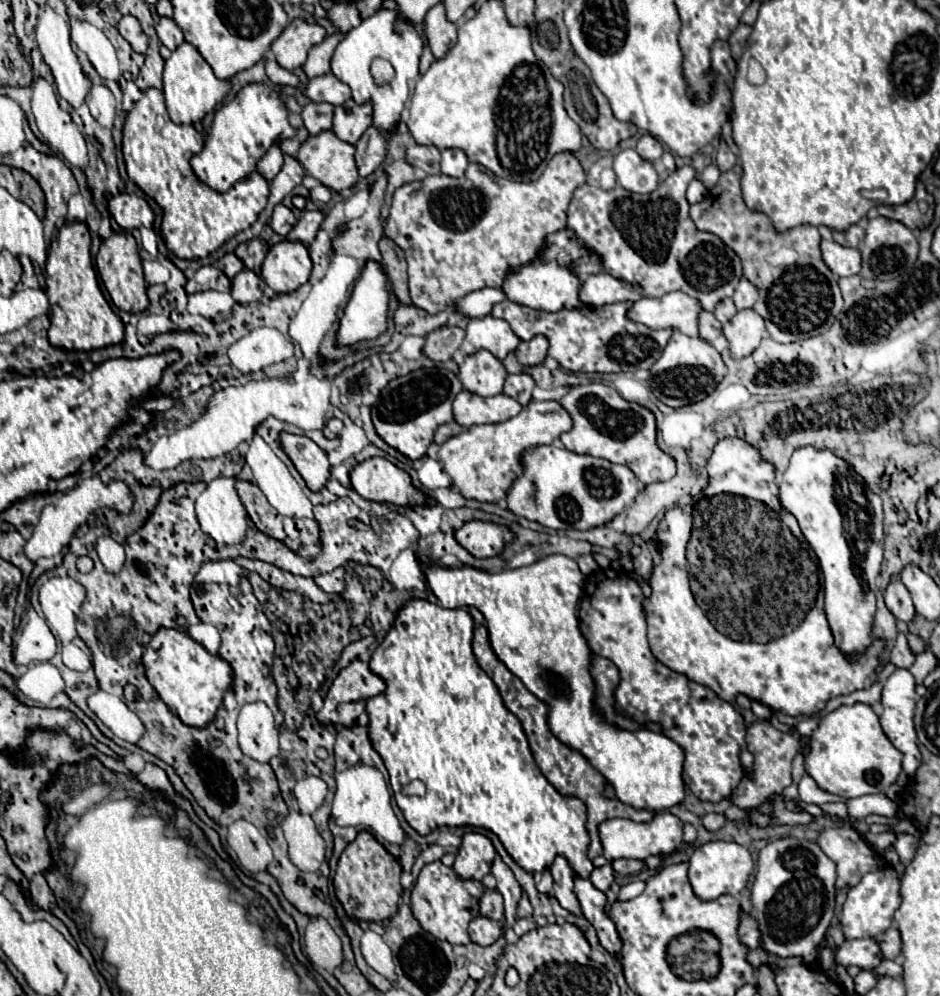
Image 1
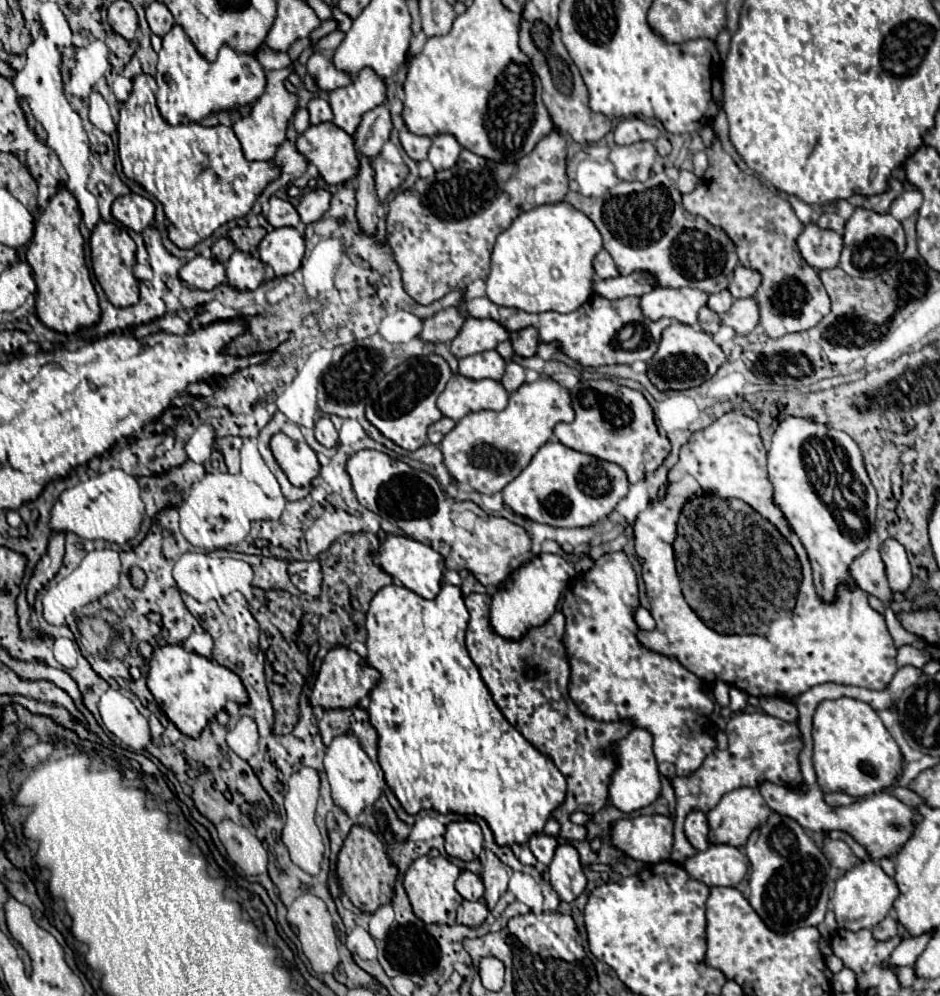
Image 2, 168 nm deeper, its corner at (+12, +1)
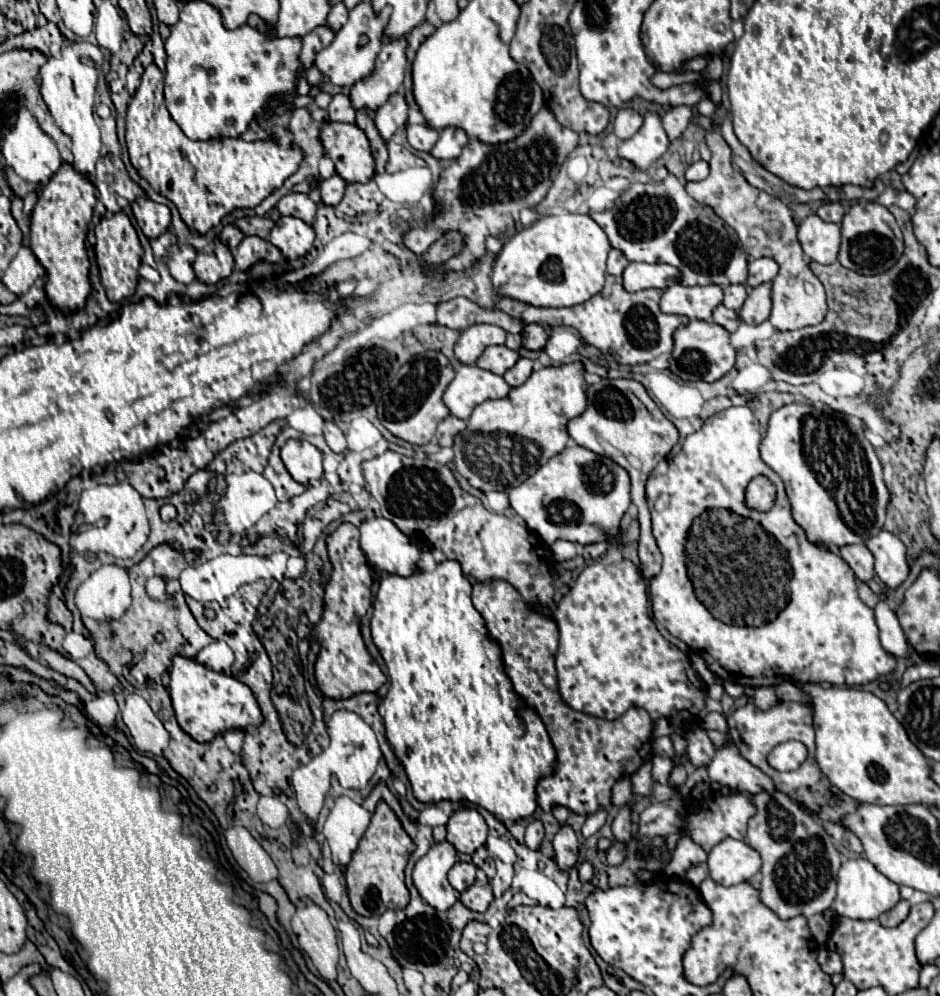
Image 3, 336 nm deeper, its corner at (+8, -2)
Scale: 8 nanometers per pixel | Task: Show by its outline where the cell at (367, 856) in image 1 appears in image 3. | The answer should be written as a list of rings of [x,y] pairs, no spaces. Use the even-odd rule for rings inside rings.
[[[380,801],[368,829],[364,831],[358,843],[358,849],[346,865],[348,897],[356,913],[364,917],[378,917],[386,909],[404,909],[408,905],[410,893],[404,883],[404,869],[408,865],[412,851],[414,843],[402,829],[398,817],[384,801]]]

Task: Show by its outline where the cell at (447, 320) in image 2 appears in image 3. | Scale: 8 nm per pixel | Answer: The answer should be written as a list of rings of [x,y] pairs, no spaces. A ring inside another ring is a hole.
[[[456,297],[452,301],[440,303],[438,305],[438,313],[436,313],[436,325],[444,325],[456,331],[464,331],[472,325],[478,323],[492,323],[502,327],[508,333],[520,333],[522,331],[522,321],[496,311],[496,309],[482,309],[476,303],[464,299],[464,297]]]

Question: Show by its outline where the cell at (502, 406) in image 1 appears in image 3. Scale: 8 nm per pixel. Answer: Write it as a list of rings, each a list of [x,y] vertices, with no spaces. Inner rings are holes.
[[[462,365],[454,381],[444,391],[444,405],[458,419],[468,421],[472,409],[488,399],[504,399],[510,385],[490,371],[476,365]]]

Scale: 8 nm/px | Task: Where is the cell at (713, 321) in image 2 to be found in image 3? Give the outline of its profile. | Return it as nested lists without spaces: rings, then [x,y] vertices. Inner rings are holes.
[[[718,305],[718,307],[714,309],[714,313],[712,313],[712,323],[720,325],[720,327],[724,327],[728,333],[732,333],[732,331],[736,331],[736,327],[740,325],[740,319],[738,319],[738,313],[736,313],[736,311],[730,311],[730,309],[726,309],[724,305]]]

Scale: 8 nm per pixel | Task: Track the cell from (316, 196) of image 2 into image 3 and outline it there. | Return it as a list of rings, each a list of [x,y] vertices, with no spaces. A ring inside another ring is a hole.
[[[336,173],[330,179],[324,179],[320,185],[320,199],[324,205],[336,207],[340,203],[340,199],[344,197],[344,189],[346,189],[346,181],[340,179]]]

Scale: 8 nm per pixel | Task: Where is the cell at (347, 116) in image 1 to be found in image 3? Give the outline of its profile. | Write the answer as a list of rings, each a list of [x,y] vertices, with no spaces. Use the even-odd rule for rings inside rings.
[[[396,39],[382,45],[372,73],[356,81],[348,93],[350,103],[356,111],[376,111],[388,101],[390,95],[394,95],[402,87],[406,67],[404,51],[406,39]]]

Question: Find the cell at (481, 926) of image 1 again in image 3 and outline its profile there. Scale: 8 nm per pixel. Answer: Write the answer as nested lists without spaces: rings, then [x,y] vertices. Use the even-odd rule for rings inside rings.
[[[476,879],[476,883],[470,889],[460,893],[460,901],[464,903],[464,907],[468,907],[468,909],[472,909],[476,913],[486,913],[488,905],[492,903],[492,899],[494,897],[492,897],[490,885],[480,881],[480,879]]]

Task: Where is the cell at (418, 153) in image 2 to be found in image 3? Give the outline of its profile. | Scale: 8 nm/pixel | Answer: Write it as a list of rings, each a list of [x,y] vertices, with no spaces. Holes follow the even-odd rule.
[[[408,125],[408,143],[418,151],[430,151],[438,139],[438,131],[430,129],[428,125]]]

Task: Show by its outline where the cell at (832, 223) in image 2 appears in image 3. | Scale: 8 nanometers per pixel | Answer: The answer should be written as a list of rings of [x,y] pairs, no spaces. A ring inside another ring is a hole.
[[[824,203],[820,209],[818,209],[818,217],[824,219],[826,223],[836,223],[840,225],[842,219],[844,219],[844,207],[840,203]]]

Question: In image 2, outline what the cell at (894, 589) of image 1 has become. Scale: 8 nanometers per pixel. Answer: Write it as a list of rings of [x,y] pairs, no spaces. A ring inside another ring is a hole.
[[[868,548],[850,564],[852,580],[868,594],[874,594],[882,602],[892,600],[892,592],[888,588],[888,580],[884,576],[884,564],[876,548]]]

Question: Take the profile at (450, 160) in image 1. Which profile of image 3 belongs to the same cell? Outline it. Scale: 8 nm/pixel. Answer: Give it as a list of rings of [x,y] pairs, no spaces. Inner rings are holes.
[[[446,127],[440,133],[440,139],[436,141],[436,145],[432,147],[430,153],[436,159],[456,159],[466,143],[468,143],[468,137],[466,137],[466,133],[462,129]]]

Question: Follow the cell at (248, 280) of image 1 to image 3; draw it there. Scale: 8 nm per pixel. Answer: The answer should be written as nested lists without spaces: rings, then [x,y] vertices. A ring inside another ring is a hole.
[[[244,237],[244,241],[238,245],[238,249],[234,253],[234,261],[236,261],[236,267],[242,273],[246,273],[252,265],[256,265],[260,261],[268,261],[268,263],[280,265],[284,261],[284,257],[268,241],[260,239],[260,237]]]

